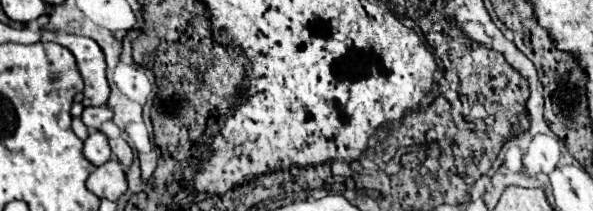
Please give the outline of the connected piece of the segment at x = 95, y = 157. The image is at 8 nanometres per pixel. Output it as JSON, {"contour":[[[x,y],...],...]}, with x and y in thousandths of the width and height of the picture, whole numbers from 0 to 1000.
{"contour":[[[159,621],[148,640],[148,659],[142,668],[142,697],[138,697],[138,725],[155,782],[175,782],[179,763],[189,754],[182,659],[172,621]]]}

